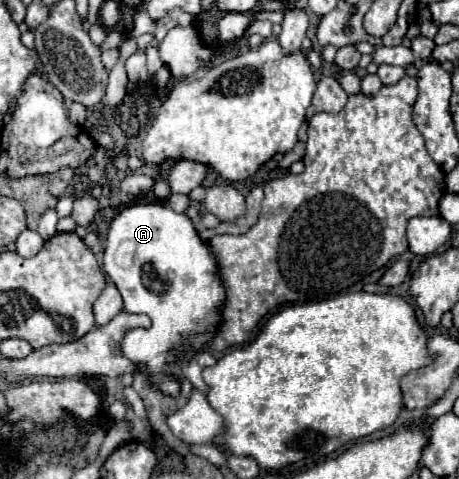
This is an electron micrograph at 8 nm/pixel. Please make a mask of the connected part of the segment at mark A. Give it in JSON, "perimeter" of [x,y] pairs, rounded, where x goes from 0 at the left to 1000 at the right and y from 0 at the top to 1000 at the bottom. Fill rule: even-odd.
{"perimeter":[[[285,426],[272,438],[264,438],[251,459],[237,472],[233,509],[229,509],[229,534],[224,534],[224,564],[233,576],[255,593],[264,618],[268,618],[268,643],[290,656],[320,656],[333,672],[325,689],[294,685],[281,689],[268,706],[268,739],[290,756],[312,756],[320,764],[320,777],[333,781],[333,789],[377,789],[373,768],[390,756],[390,747],[373,743],[368,731],[390,718],[412,718],[412,731],[442,731],[438,706],[455,706],[455,681],[464,681],[464,647],[481,635],[481,589],[464,580],[464,530],[447,522],[447,505],[429,493],[416,459],[407,447],[386,447],[368,430],[355,426]],[[333,568],[342,585],[359,593],[355,610],[333,610],[329,589],[316,572]]]}

